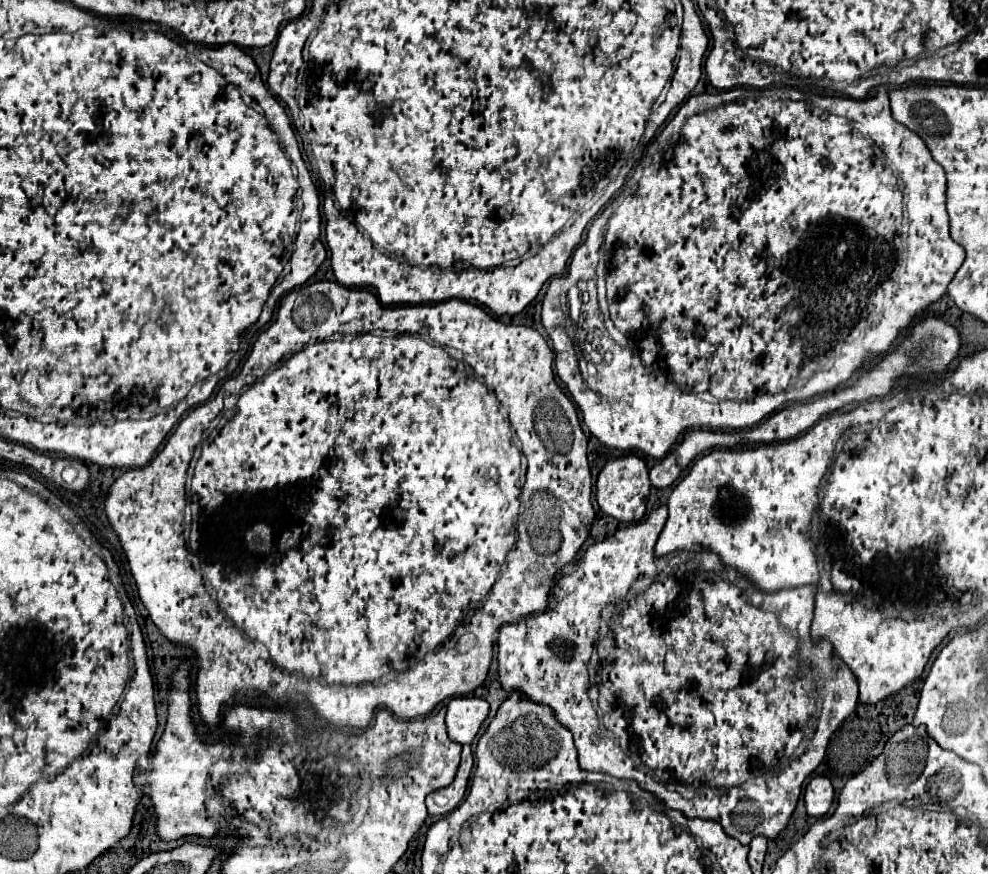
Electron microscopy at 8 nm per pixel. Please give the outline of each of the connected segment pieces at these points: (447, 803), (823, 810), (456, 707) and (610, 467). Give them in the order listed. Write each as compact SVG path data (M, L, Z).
M464 745L464 747L462 747L462 761L460 761L460 767L458 767L458 773L456 773L454 781L452 781L450 785L442 787L442 789L432 791L432 793L426 797L428 815L442 817L442 815L448 815L452 809L458 807L458 803L464 799L472 765L474 765L474 759L472 759L470 745Z
M816 775L810 779L804 791L804 801L806 801L806 811L812 817L822 817L828 813L830 805L834 799L834 789L832 783L826 775Z
M454 697L448 703L448 713L446 713L446 725L448 725L450 739L460 745L472 743L480 725L488 717L488 711L490 707L484 699Z
M636 455L608 461L596 481L596 501L600 509L618 521L640 521L646 513L648 493L650 493L648 469L646 469L646 463Z

